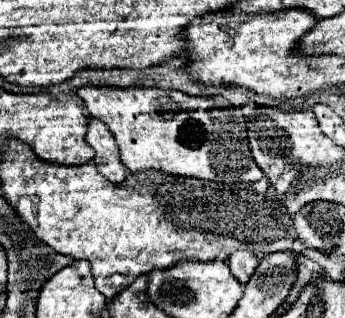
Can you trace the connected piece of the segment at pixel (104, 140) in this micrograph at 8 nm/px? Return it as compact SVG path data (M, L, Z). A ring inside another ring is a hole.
M89 116L87 118L87 134L85 140L89 142L89 146L95 150L95 166L97 170L109 180L109 182L123 182L125 174L129 174L129 170L125 170L125 164L119 158L119 150L115 144L113 134L109 132L107 126L103 126L103 122L99 122L97 118Z

